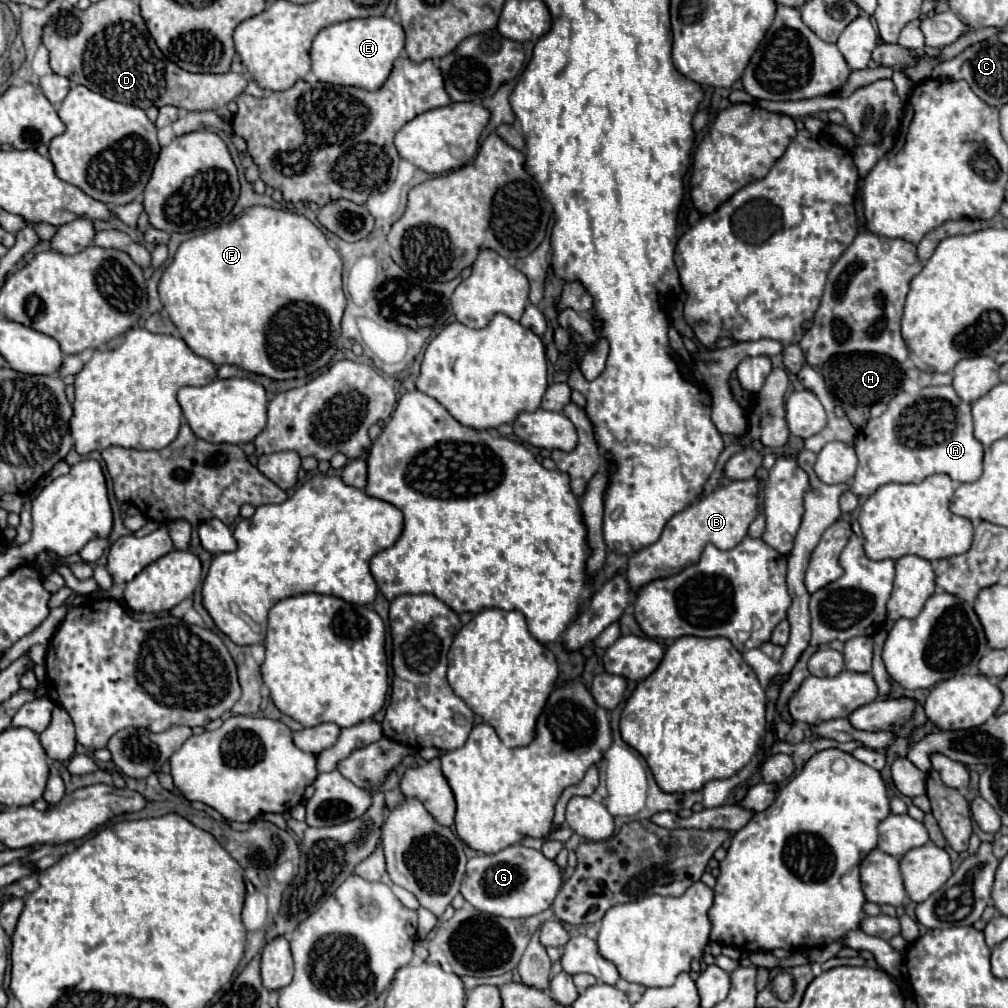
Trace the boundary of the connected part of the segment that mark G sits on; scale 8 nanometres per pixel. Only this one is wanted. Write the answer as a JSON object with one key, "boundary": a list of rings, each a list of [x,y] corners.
{"boundary":[[[520,844],[508,846],[496,854],[484,854],[468,860],[462,882],[462,896],[478,910],[502,918],[528,918],[550,908],[564,880],[564,870],[540,850]]]}

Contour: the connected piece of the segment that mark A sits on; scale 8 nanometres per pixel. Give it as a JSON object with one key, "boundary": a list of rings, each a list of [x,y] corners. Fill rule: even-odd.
{"boundary":[[[952,386],[922,388],[914,396],[898,392],[888,410],[860,430],[856,454],[858,470],[852,480],[856,496],[870,496],[890,482],[918,484],[932,474],[948,474],[954,482],[976,482],[982,476],[982,444],[972,434],[970,404],[962,402]],[[946,406],[950,408],[942,418]]]}

